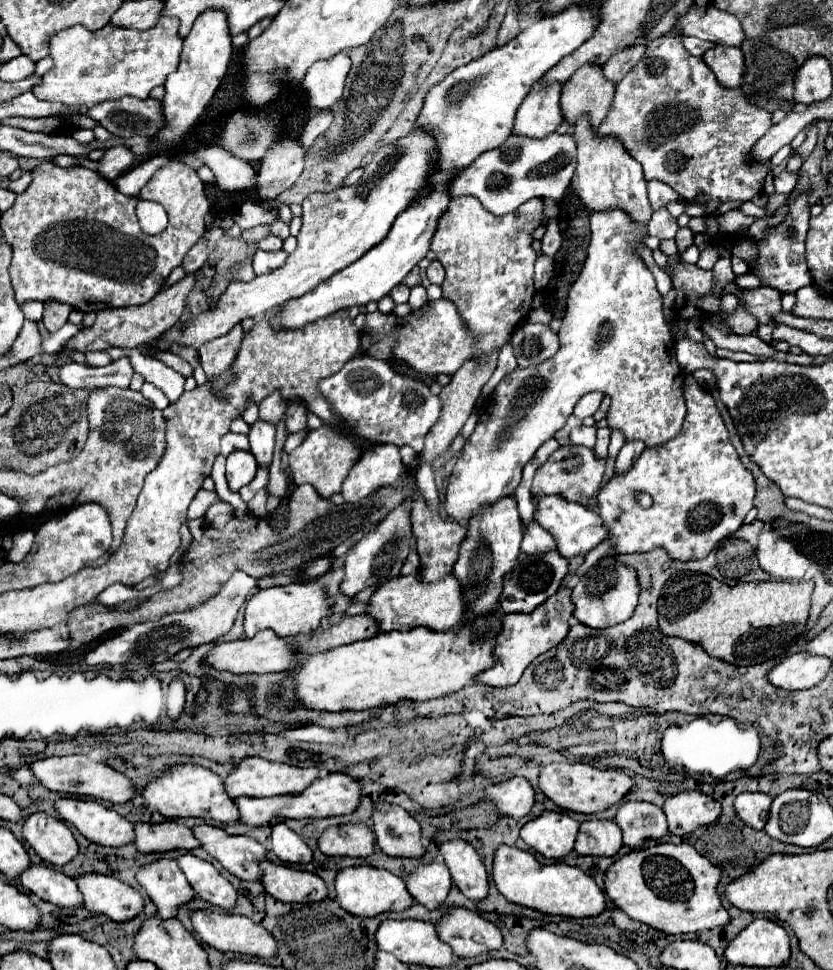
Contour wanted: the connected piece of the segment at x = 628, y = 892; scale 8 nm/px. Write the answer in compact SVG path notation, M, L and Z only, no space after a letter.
M657 844L653 848L633 850L611 864L605 876L605 890L633 920L665 934L685 934L731 922L717 892L721 878L721 868L713 866L691 844Z

